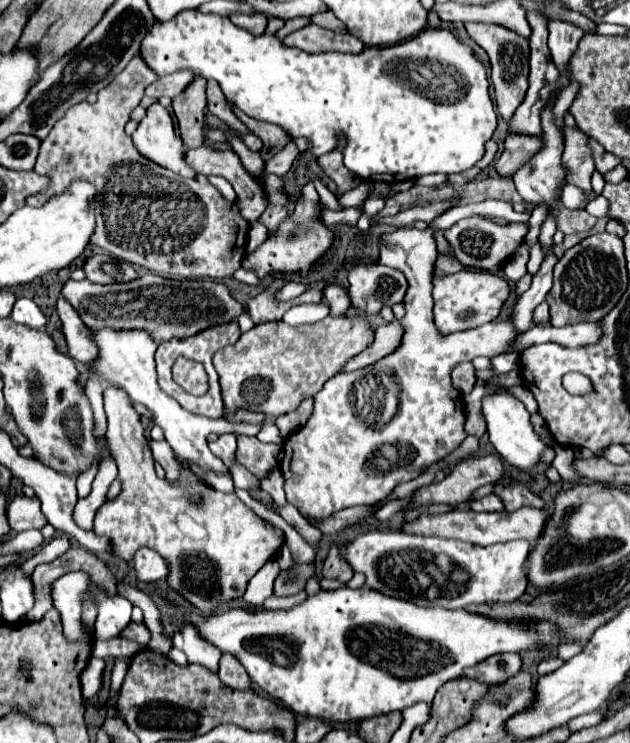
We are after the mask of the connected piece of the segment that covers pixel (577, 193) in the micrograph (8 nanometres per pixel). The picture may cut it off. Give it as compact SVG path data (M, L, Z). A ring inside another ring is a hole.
M565 185L562 190L561 201L567 208L578 209L582 206L586 206L595 197L593 191L587 196L579 188L573 187L573 185Z

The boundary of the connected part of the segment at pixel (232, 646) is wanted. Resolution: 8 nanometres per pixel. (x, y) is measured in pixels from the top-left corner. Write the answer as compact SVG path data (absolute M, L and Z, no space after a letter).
M340 586L336 590L320 590L318 594L314 596L308 596L302 604L296 604L294 608L290 610L256 610L256 612L246 612L246 610L226 610L226 612L218 612L218 614L212 614L208 618L192 612L192 610L186 610L182 606L178 606L182 616L178 616L172 624L170 624L170 616L168 614L162 614L162 624L164 624L164 630L168 636L174 636L174 632L180 628L180 618L186 618L190 620L198 630L200 634L210 640L214 646L218 646L222 652L230 652L234 654L242 666L246 668L248 676L252 682L256 682L266 694L270 694L272 698L280 700L284 704L284 708L288 708L290 712L294 714L302 714L302 716L316 716L316 718L326 718L326 720L332 720L332 722L360 722L360 720L366 720L366 718L372 718L372 716L382 716L382 714L390 714L390 712L402 712L404 708L416 704L416 702L426 702L430 704L434 700L434 694L436 690L448 682L448 680L454 680L454 678L460 678L462 676L462 670L466 666L472 666L472 664L478 664L482 660L486 660L488 656L494 656L494 654L502 654L502 652L520 652L520 650L532 650L534 646L550 646L550 644L556 644L556 640L560 638L560 632L554 624L550 622L530 622L530 624L512 624L512 622L494 622L486 616L478 616L478 614L470 614L466 610L448 610L448 608L440 608L440 606L416 606L412 602L406 602L406 600L398 600L398 598L392 598L392 596L384 596L382 592L376 592L368 586L362 586L362 588L348 588L348 586Z

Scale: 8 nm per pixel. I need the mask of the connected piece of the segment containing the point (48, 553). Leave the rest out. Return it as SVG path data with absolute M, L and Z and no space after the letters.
M64 534L54 536L50 542L46 542L46 544L40 548L40 552L36 552L32 558L28 558L28 560L20 566L22 572L24 572L24 576L30 576L38 564L56 560L56 558L62 556L68 548L70 548L70 540L68 540Z

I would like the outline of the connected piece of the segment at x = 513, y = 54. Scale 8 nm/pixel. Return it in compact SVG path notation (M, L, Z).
M464 24L468 36L486 50L490 56L490 66L492 66L492 84L494 84L494 94L496 94L496 110L504 122L512 118L512 112L520 106L520 100L524 100L524 92L528 90L528 54L530 46L528 40L518 36L516 32L510 32L502 26L492 26L492 24Z

